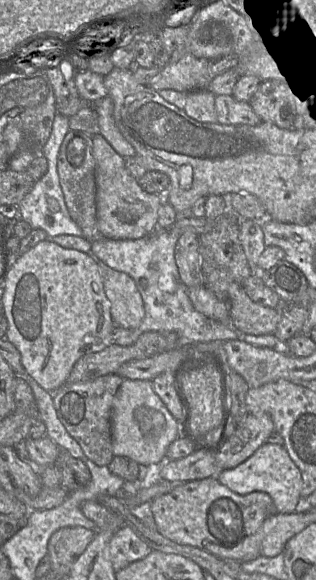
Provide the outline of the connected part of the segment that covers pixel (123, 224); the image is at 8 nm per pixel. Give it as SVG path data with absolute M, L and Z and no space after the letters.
M98 133L93 136L95 159L96 218L99 232L105 239L136 240L158 228L158 211L164 197L144 191L126 168L126 159L119 155Z

